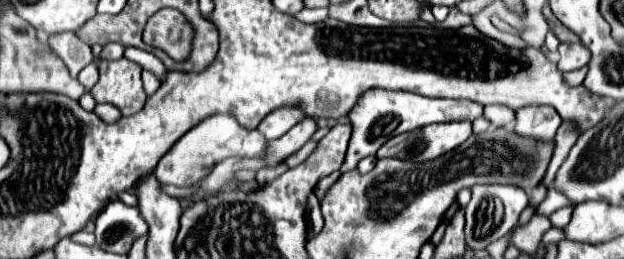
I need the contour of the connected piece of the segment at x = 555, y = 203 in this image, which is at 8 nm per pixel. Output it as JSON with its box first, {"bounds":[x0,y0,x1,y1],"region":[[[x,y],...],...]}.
{"bounds":[537,189,573,215],"region":[[[549,189],[549,193],[547,193],[547,197],[545,197],[545,201],[539,205],[539,209],[537,209],[537,213],[541,213],[541,215],[549,215],[551,211],[557,211],[557,209],[561,209],[561,207],[567,207],[567,205],[573,205],[561,191],[555,191],[555,189]]]}

